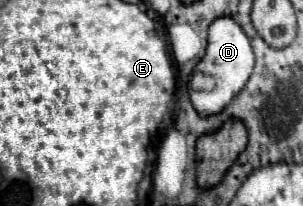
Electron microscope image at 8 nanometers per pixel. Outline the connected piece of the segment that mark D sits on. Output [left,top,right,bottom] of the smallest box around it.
[190,17,254,115]

